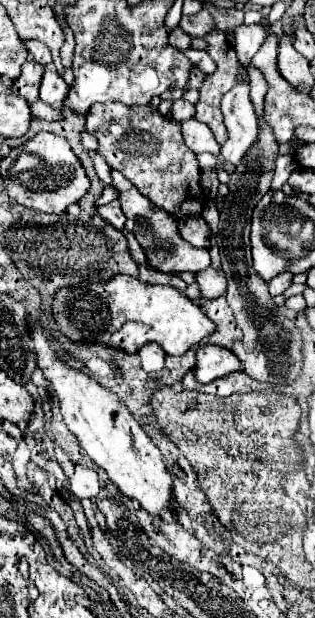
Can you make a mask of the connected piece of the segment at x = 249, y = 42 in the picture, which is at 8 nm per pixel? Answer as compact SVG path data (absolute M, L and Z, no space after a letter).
M263 22L237 26L233 48L237 50L237 58L241 58L243 66L249 66L253 54L261 48L261 44L267 40L267 36L269 36L269 28Z

